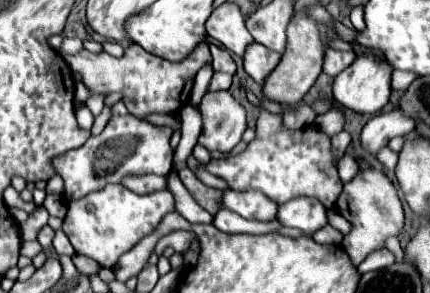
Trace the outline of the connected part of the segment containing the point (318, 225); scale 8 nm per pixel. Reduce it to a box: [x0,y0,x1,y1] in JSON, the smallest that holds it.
[276,199,326,237]

